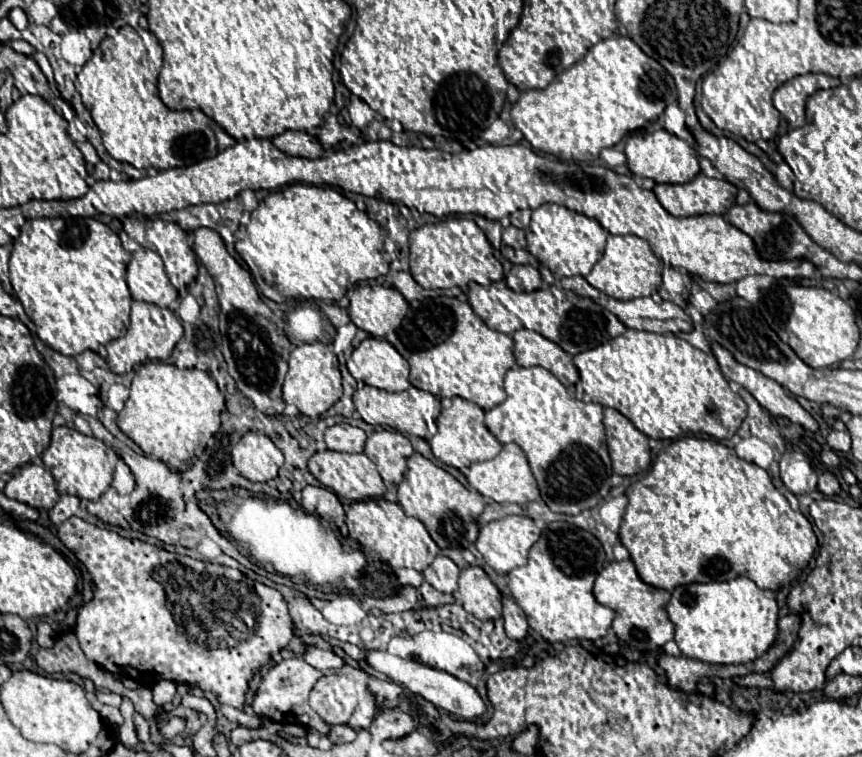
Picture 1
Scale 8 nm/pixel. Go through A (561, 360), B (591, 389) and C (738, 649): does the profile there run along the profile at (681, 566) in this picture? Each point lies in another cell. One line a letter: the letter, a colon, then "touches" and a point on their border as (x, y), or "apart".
A: apart
B: touches (695, 434)
C: touches (729, 580)

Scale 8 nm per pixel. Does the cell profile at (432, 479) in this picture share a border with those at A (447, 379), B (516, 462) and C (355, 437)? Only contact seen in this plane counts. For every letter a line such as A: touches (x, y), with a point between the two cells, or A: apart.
A: apart
B: touches (478, 492)
C: apart

